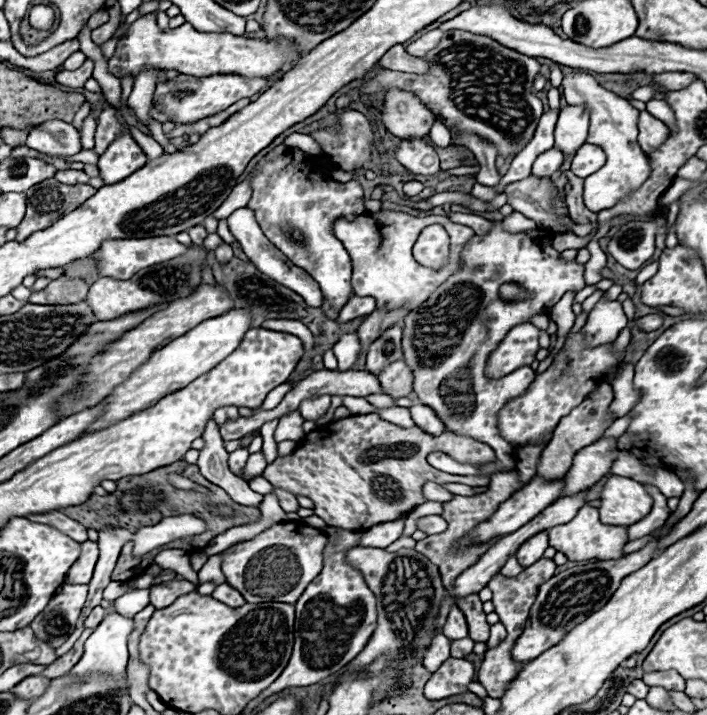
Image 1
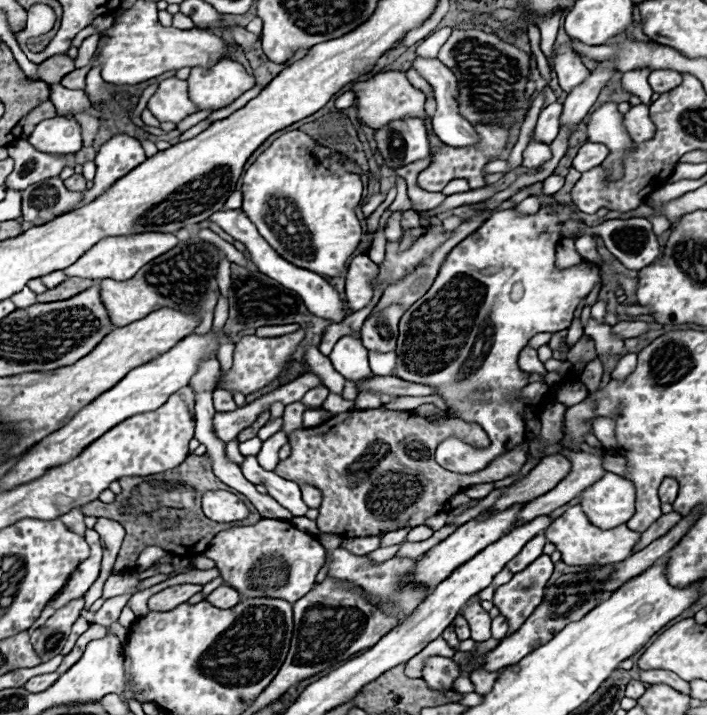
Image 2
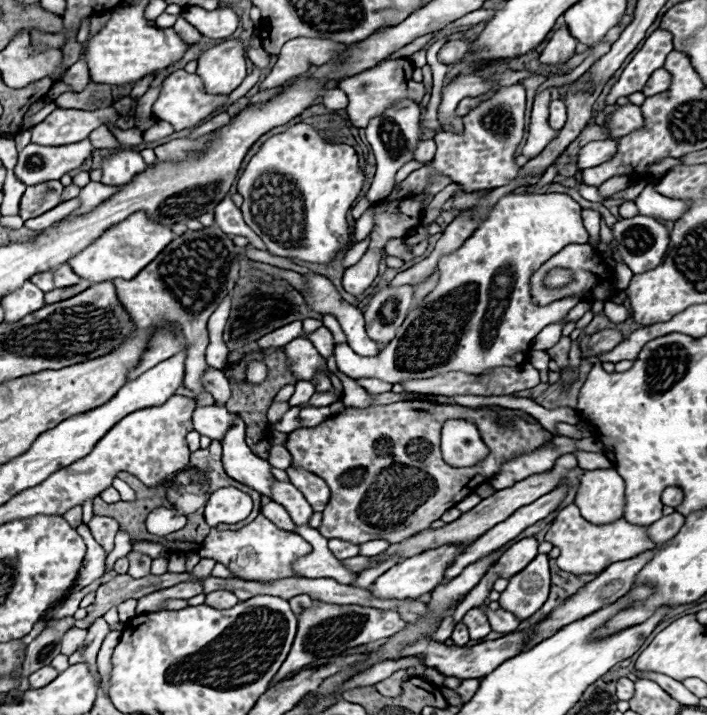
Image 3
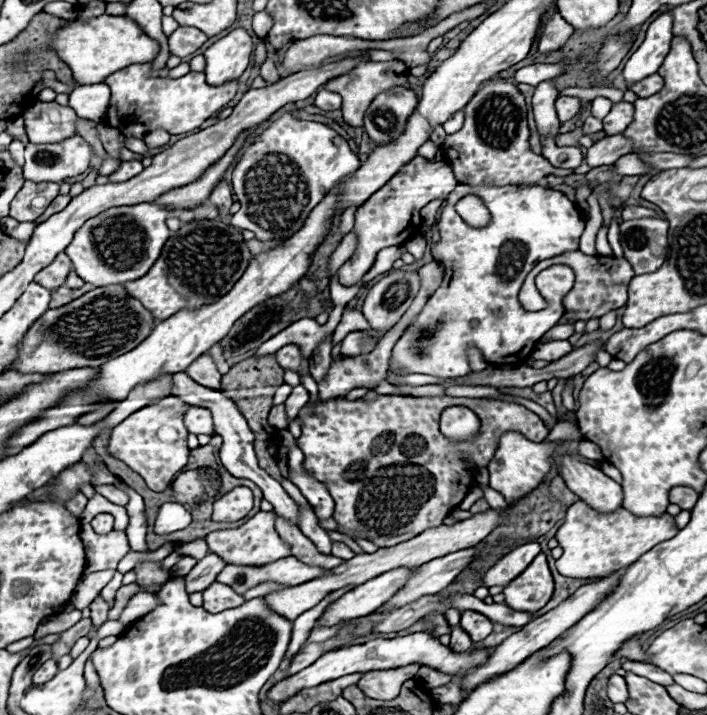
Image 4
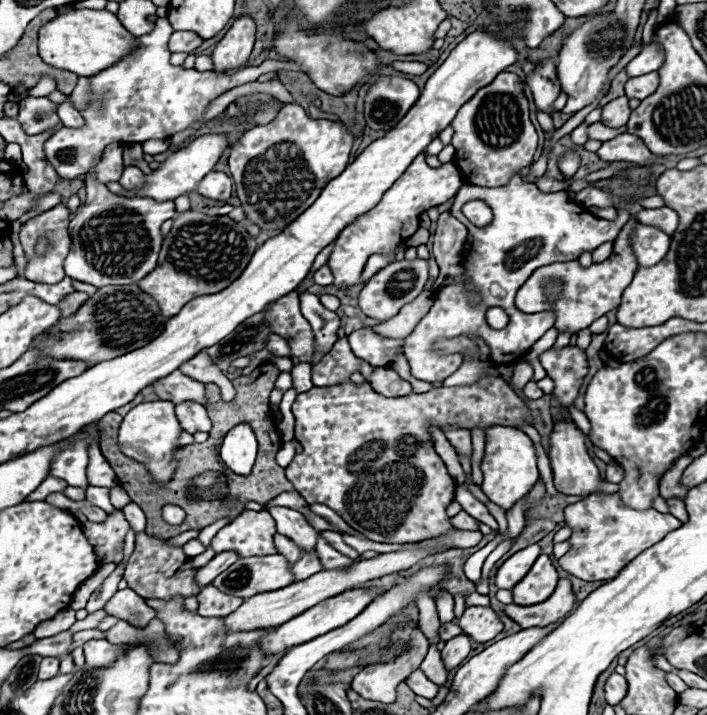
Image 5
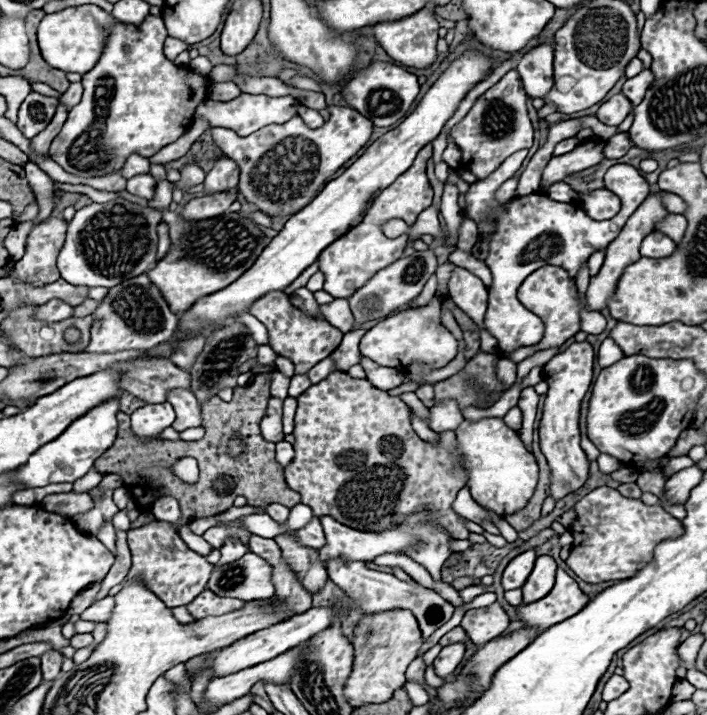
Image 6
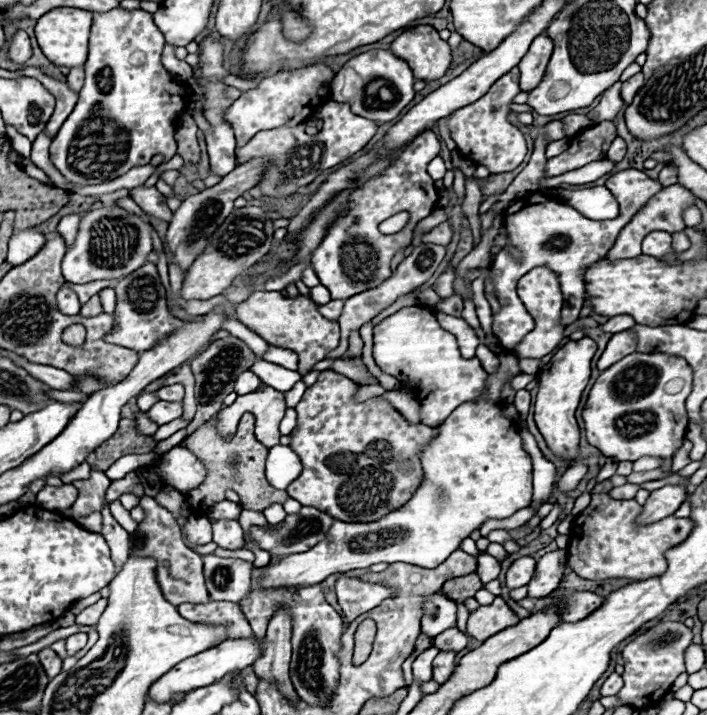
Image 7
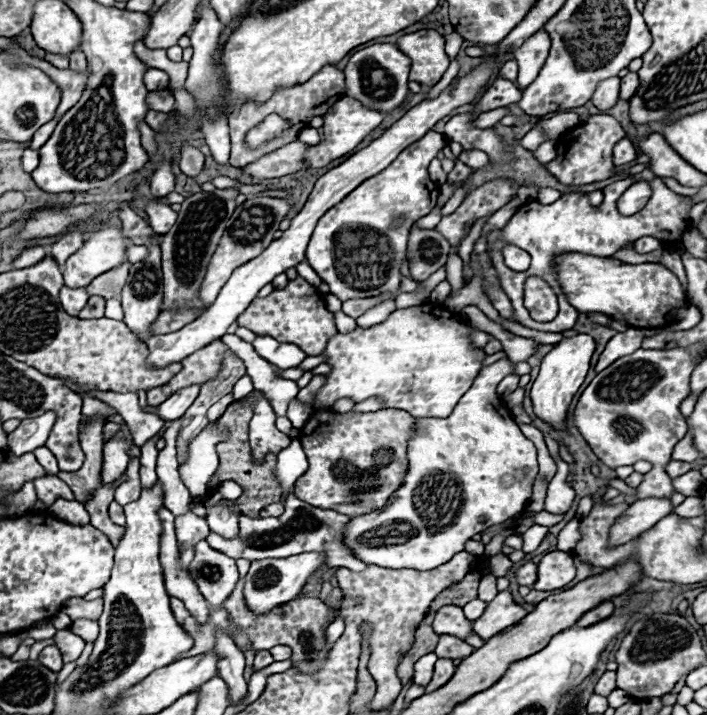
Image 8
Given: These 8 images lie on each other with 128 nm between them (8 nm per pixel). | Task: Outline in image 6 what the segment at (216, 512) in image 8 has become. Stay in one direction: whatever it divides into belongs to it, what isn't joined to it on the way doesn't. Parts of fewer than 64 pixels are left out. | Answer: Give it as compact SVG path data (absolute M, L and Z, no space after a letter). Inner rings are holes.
M240 540L226 542L220 550L222 550L222 558L220 558L220 562L218 562L216 566L224 566L224 564L230 564L230 562L236 562L236 560L240 560L246 552L250 552L248 546L244 546Z

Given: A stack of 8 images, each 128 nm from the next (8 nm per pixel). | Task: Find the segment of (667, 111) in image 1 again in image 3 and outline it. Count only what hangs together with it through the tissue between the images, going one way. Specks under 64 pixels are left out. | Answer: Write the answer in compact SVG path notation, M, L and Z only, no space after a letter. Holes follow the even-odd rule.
M666 30L652 32L644 40L644 46L634 54L630 64L624 68L620 80L614 84L614 88L608 94L606 104L616 104L616 100L620 96L630 96L634 92L642 92L642 88L646 86L652 72L664 66L666 54L670 50L674 50L672 48L672 34Z

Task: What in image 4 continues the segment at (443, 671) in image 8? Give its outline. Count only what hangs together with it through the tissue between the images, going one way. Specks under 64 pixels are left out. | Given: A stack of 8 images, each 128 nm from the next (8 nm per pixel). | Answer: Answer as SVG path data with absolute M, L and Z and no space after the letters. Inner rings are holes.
M456 626L452 632L450 632L450 648L454 650L454 652L464 652L464 650L468 650L470 646L472 646L472 640L470 640L470 636L460 628L460 626Z

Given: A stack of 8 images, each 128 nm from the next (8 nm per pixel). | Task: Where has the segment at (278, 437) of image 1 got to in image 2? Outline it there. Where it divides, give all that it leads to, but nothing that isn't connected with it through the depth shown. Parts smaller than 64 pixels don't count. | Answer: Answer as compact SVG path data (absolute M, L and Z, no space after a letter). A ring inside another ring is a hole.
M302 402L288 404L288 406L286 406L284 416L282 416L282 420L284 420L284 424L282 424L282 432L284 432L286 436L290 436L292 432L304 428L304 426L300 424L300 414L304 414L306 410L308 410L308 408L306 408Z

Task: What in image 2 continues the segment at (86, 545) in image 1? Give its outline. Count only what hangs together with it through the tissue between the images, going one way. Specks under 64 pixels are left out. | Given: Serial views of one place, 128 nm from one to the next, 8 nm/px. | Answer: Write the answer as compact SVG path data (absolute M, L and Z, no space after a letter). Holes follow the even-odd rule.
M86 530L86 542L90 544L90 556L72 572L68 584L56 594L56 598L50 600L50 604L44 608L42 616L32 624L32 632L34 632L34 628L40 628L58 608L62 608L62 604L66 604L66 600L86 594L88 588L92 586L92 582L98 578L100 562L102 562L102 544L94 530Z

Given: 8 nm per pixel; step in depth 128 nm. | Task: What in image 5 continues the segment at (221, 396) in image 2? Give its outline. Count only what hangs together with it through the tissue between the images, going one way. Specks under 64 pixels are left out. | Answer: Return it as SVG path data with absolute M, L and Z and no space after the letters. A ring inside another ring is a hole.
M200 352L198 356L190 358L186 364L182 364L180 372L184 372L186 376L202 382L202 384L218 384L222 398L228 402L230 398L234 398L234 388L230 384L230 380L222 374L222 370L218 368L218 364L212 362L212 358L206 352Z

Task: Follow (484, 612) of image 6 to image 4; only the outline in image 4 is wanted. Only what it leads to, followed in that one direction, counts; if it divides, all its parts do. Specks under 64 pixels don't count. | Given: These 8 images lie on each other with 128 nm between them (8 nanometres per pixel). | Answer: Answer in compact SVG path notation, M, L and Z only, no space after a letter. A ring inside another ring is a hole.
M472 610L462 612L460 626L470 634L470 638L472 638L474 642L484 640L484 638L492 632L492 622L490 622L486 616L482 616L482 614L478 614L478 612L472 612Z

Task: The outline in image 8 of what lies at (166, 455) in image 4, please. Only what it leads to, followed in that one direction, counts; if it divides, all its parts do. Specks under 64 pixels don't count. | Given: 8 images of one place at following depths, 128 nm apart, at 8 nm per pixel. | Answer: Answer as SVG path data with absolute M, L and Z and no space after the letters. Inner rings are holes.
M190 386L190 388L184 388L182 392L176 392L174 396L170 396L168 400L164 400L160 406L158 406L158 416L164 420L164 422L172 422L172 420L178 420L190 406L192 402L196 400L198 396L198 390L200 386Z

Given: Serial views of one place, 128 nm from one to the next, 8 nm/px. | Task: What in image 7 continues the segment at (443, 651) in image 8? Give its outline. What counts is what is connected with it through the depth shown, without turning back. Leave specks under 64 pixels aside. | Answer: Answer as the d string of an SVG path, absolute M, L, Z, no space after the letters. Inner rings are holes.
M450 628L450 630L444 630L442 634L438 634L434 638L434 646L440 648L440 650L454 650L454 652L460 652L464 650L468 644L468 636L464 632L460 632L458 628Z

